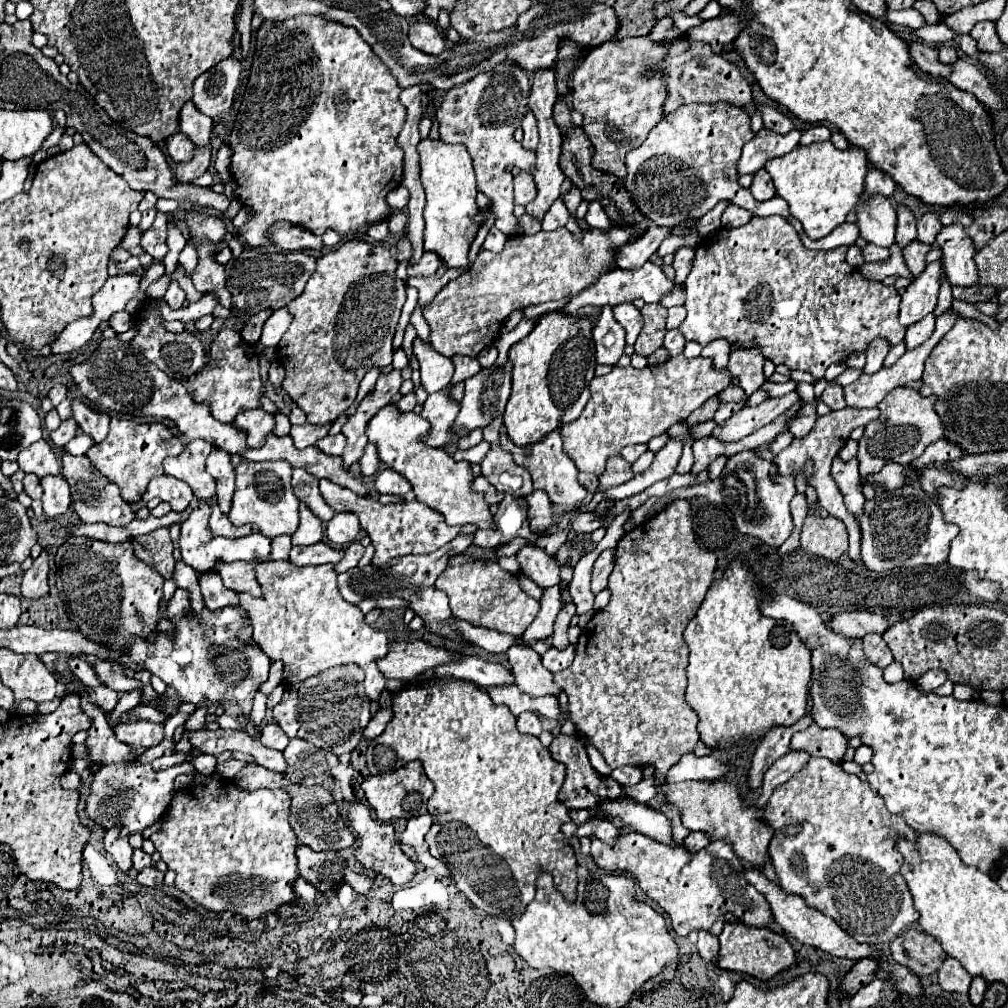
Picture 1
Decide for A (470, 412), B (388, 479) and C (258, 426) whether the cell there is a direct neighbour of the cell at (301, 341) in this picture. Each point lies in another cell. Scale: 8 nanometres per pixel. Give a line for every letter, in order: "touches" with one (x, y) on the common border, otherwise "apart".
A: apart
B: apart
C: apart

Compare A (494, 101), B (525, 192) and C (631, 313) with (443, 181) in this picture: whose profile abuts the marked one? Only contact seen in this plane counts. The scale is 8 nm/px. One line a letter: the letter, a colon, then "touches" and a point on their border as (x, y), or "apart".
A: touches (469, 156)
B: apart
C: apart

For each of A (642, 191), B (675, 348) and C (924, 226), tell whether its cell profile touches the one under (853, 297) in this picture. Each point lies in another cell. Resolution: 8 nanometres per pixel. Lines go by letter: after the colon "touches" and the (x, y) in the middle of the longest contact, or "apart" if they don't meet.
A: touches (771, 215)
B: touches (682, 334)
C: apart

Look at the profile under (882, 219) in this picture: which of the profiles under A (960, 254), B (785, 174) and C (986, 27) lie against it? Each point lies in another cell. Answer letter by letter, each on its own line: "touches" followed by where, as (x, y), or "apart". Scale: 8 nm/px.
A: apart
B: touches (857, 201)
C: apart

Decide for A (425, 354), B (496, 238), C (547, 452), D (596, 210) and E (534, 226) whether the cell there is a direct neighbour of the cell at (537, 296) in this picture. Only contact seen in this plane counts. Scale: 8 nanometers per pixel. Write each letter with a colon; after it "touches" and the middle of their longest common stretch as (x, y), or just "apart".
A: touches (440, 353)
B: touches (493, 249)
C: apart
D: touches (600, 227)
E: touches (532, 234)

